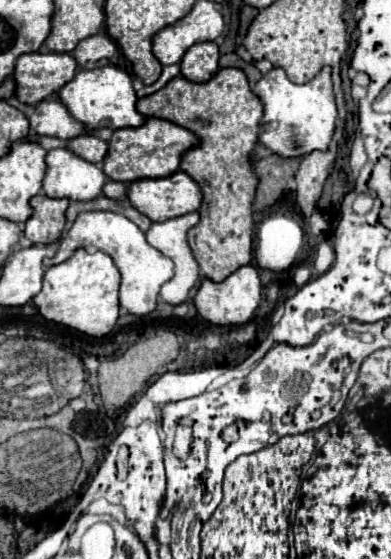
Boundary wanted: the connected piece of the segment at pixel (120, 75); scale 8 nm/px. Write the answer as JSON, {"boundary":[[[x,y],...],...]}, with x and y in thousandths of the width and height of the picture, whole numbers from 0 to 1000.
{"boundary":[[[271,116],[256,123],[225,123],[225,127],[205,123],[189,134],[189,141],[169,148],[143,170],[169,188],[174,202],[230,234],[251,231],[261,213],[281,213],[286,231],[358,227],[368,220],[368,209],[348,199],[348,166],[343,166],[332,134],[292,116]]]}

